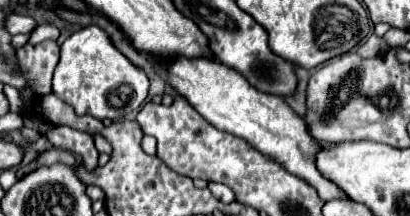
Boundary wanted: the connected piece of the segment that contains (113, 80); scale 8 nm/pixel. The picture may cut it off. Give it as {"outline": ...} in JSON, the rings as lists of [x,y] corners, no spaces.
{"outline":[[[85,26],[61,44],[61,58],[53,74],[53,94],[73,106],[79,116],[91,114],[99,120],[123,118],[145,102],[147,92],[147,74],[129,58],[125,58],[113,46],[109,34],[99,26]]]}

